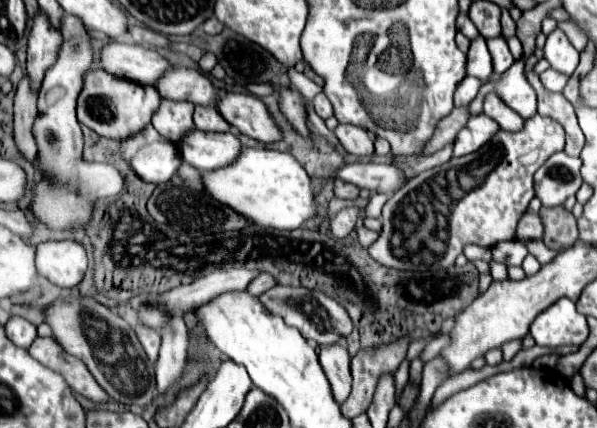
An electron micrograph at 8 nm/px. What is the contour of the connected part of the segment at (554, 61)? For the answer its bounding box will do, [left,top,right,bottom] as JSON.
[544,29,578,75]

